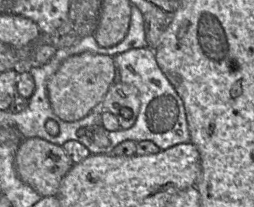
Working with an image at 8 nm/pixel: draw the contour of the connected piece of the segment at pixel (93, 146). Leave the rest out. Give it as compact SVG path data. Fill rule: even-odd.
M134 48L117 54L113 58L120 82L133 85L138 89L141 106L136 122L131 128L119 129L118 131L109 131L103 125L98 125L100 136L105 136L109 140L107 147L102 147L96 141L88 138L89 133L93 133L94 127L90 131L87 130L85 137L79 136L76 141L83 144L91 154L95 155L111 154L113 149L125 140L133 140L137 143L149 140L154 142L161 150L190 142L184 103L160 69L154 50L151 48Z

